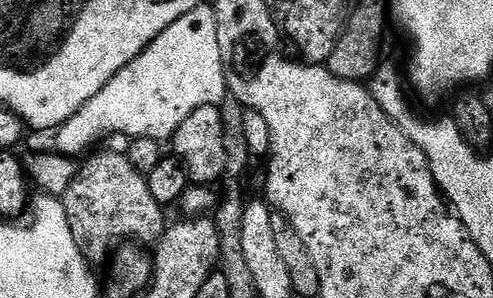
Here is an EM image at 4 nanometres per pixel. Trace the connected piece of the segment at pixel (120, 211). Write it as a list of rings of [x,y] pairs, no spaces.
[[[122,152],[100,154],[92,157],[85,165],[82,164],[62,199],[66,218],[70,222],[70,234],[74,234],[74,242],[78,242],[78,250],[92,266],[100,263],[103,265],[121,242],[139,242],[144,246],[155,245],[166,229],[165,209],[158,202],[154,202],[154,194],[150,193],[147,177],[138,171]]]

